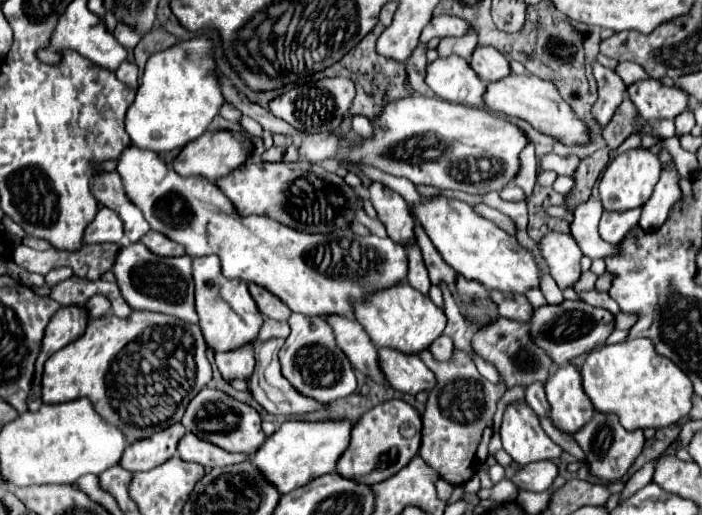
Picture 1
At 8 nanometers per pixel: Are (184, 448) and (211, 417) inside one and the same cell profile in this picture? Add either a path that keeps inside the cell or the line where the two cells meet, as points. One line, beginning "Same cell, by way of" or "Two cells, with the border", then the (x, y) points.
Two cells, with the border (186, 432), (195, 433), (201, 439), (206, 439), (225, 451), (250, 456)

